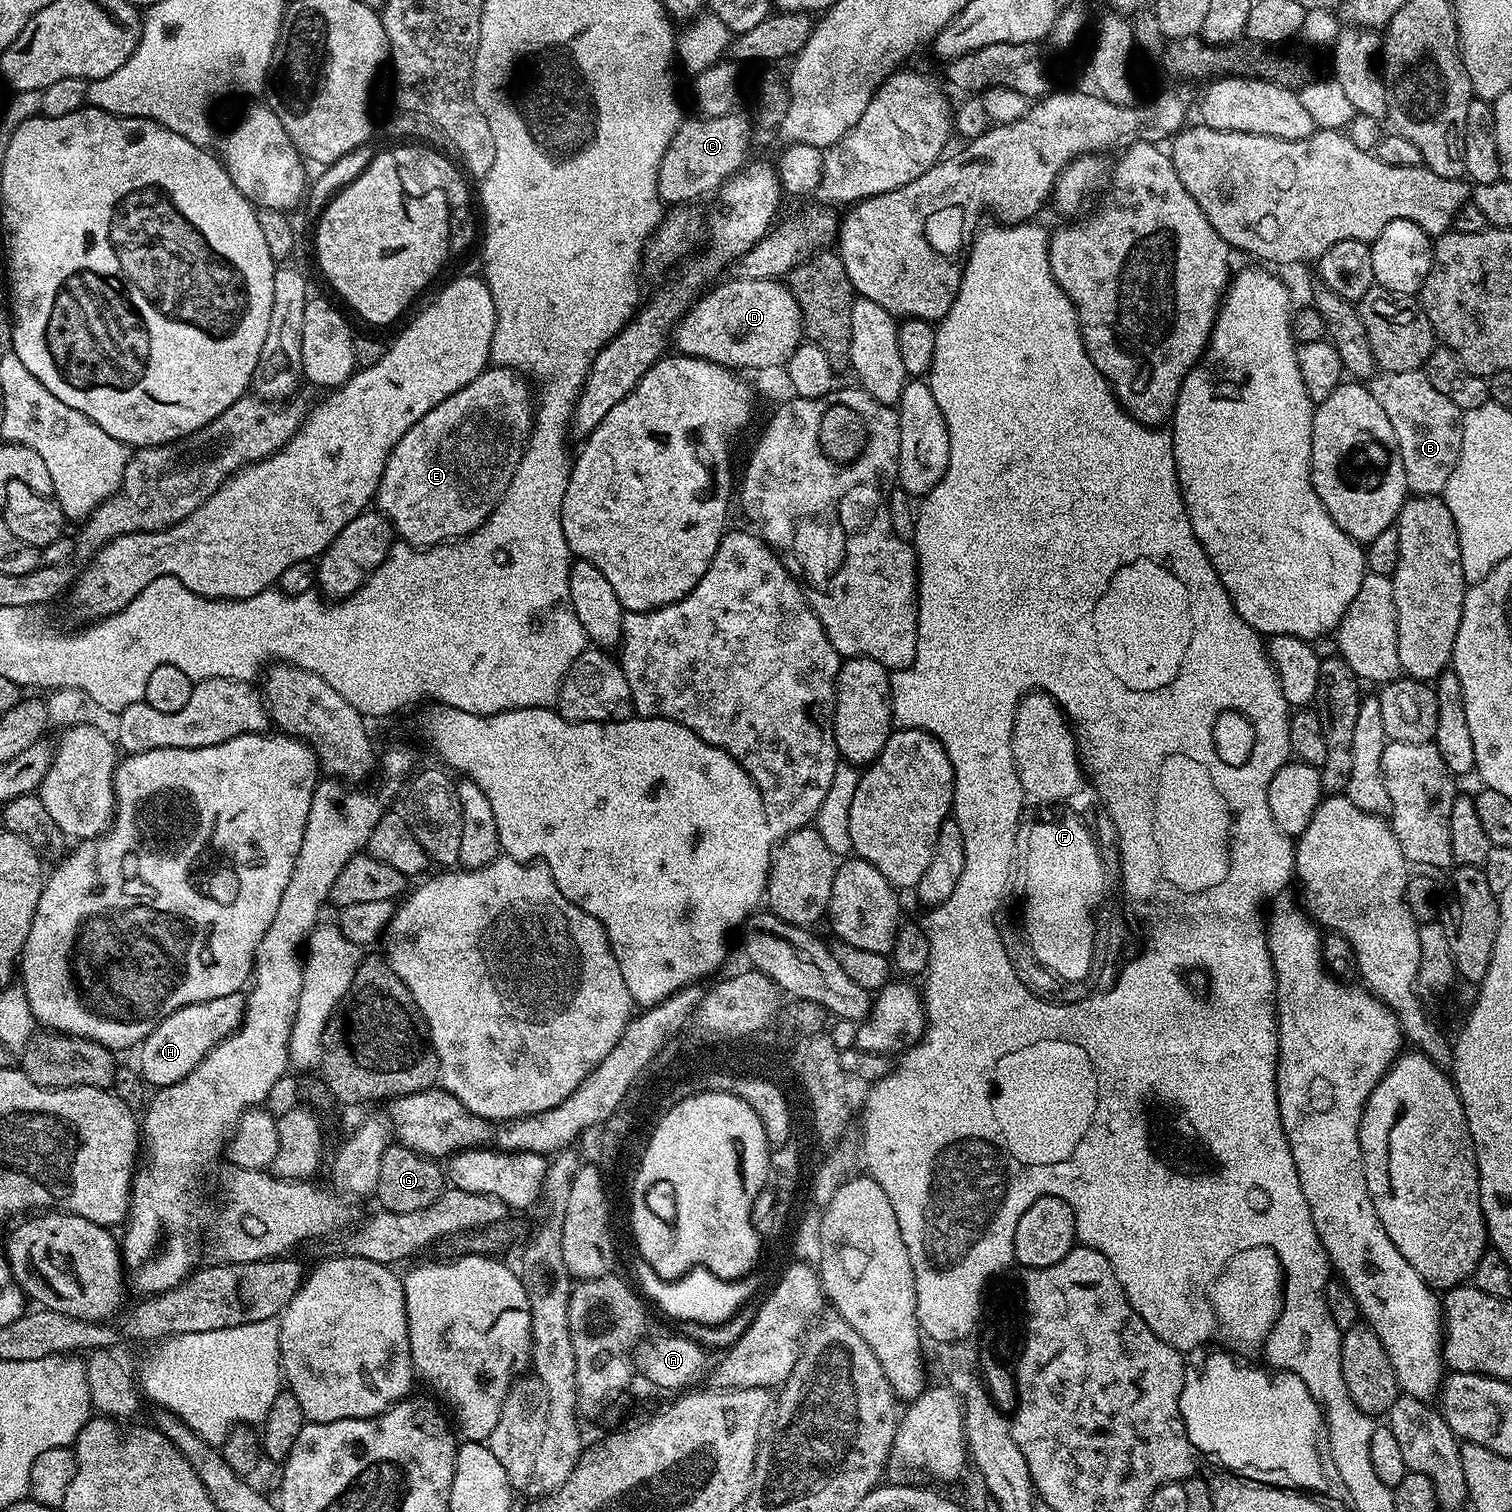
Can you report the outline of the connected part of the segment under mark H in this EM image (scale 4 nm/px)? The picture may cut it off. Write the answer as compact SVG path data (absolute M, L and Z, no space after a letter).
M239 991L174 1010L174 1014L167 1016L142 1041L138 1071L143 1076L144 1083L161 1089L186 1078L186 1074L190 1074L190 1070L194 1070L194 1066L198 1066L198 1062L208 1056L208 1052L217 1048L243 1024L245 1003L245 993Z

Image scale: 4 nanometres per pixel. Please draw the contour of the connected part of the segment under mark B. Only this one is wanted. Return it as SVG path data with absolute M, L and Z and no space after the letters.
M1423 371L1393 372L1387 377L1388 385L1382 391L1386 418L1394 426L1402 466L1406 470L1409 493L1417 496L1434 496L1443 493L1450 474L1462 450L1462 413L1446 394L1434 390L1434 382Z

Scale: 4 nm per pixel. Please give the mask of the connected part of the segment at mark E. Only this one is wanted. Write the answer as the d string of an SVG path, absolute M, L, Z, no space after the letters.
M489 366L484 369L482 374L478 374L478 378L474 378L474 382L462 386L462 390L458 390L458 394L450 394L450 398L438 402L438 406L434 406L434 410L426 413L397 442L394 450L388 456L386 470L380 479L374 504L378 511L392 523L393 533L403 543L412 545L413 549L416 550L435 548L441 544L456 542L463 537L471 536L473 532L478 531L487 522L488 515L492 513L496 504L504 497L504 491L507 490L514 478L516 467L520 464L529 435L534 427L534 392L528 389L527 383L529 384L529 381L521 373L511 368Z

